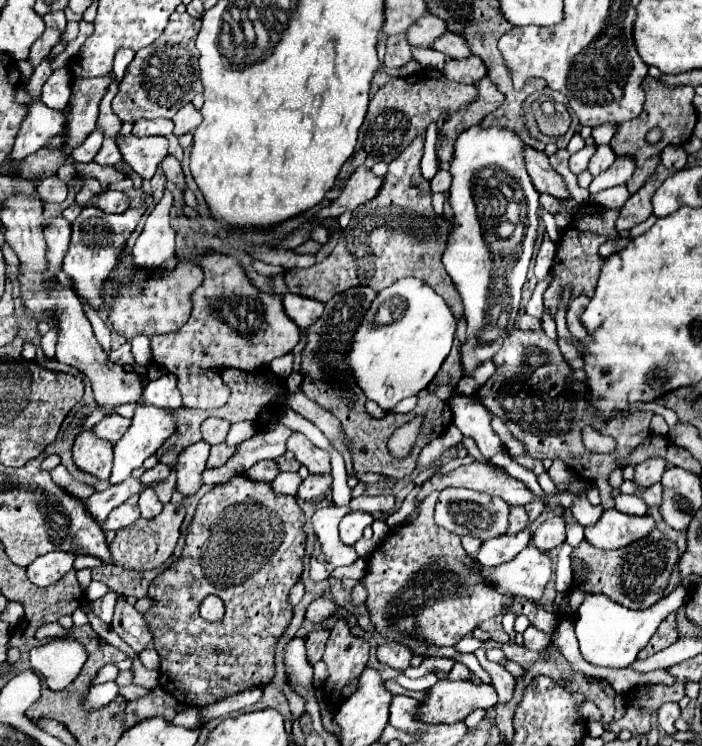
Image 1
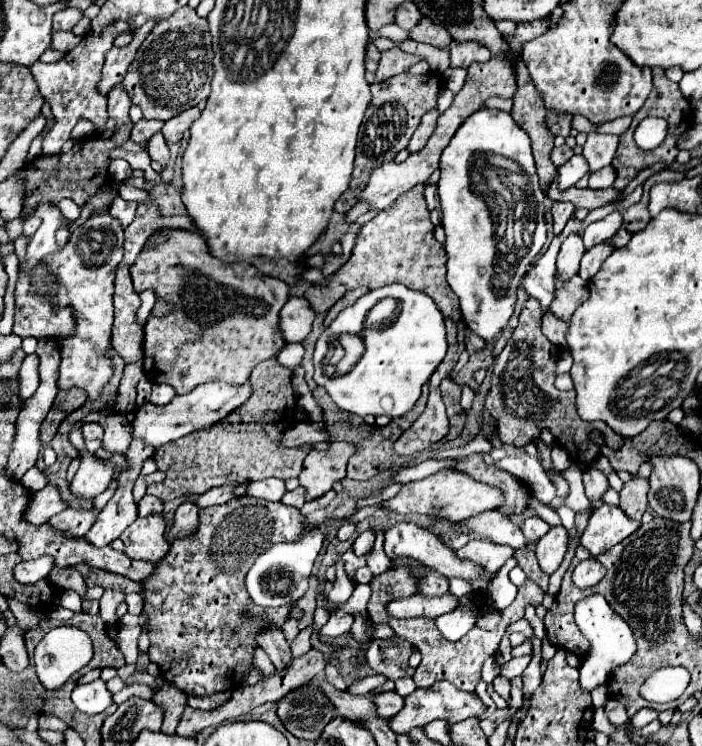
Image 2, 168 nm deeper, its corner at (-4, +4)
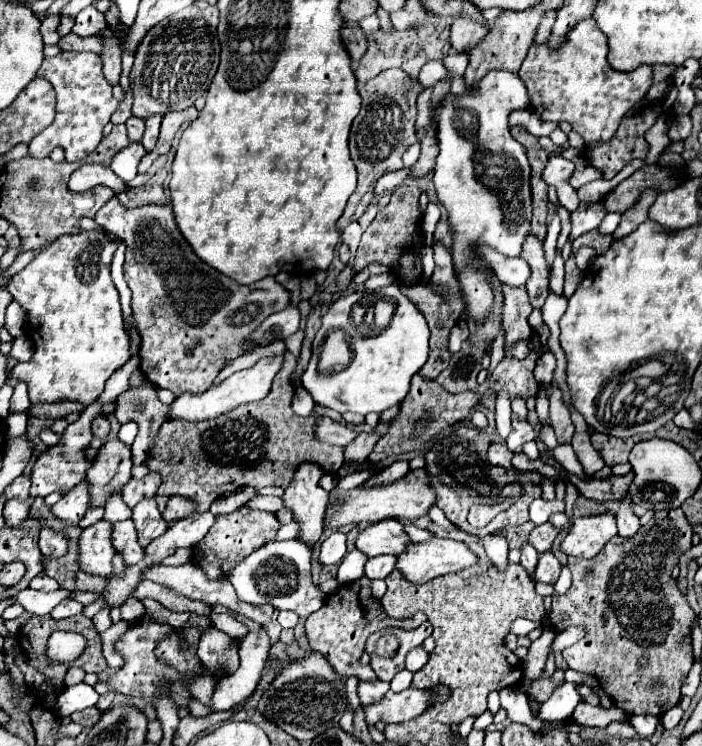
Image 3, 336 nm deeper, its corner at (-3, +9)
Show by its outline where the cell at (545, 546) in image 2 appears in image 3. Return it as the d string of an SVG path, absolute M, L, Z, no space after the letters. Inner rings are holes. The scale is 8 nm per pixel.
M543 551L539 555L539 563L535 567L535 581L543 581L543 583L555 583L561 571L561 563L555 559L553 551Z

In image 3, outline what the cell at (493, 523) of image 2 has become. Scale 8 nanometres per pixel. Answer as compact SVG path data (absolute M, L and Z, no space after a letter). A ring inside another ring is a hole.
M523 541L523 545L521 545L521 565L527 569L529 575L533 573L535 565L537 565L537 557L539 557L539 555L537 555L535 547L529 545L527 541Z

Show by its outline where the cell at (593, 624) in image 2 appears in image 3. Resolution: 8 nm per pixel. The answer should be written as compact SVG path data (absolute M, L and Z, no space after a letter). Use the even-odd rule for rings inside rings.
M581 681L579 683L563 683L559 689L555 689L555 693L545 703L541 703L539 719L549 721L549 723L569 719L573 709L581 701L581 695L577 689L583 685L585 683L581 683Z

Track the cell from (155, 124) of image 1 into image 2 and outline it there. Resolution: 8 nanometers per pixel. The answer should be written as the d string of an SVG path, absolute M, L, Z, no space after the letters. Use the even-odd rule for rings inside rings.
M142 118L140 122L134 124L132 134L130 134L130 140L140 142L140 144L146 144L154 132L162 130L162 126L164 126L164 122L160 122L160 120L146 120L146 118Z

